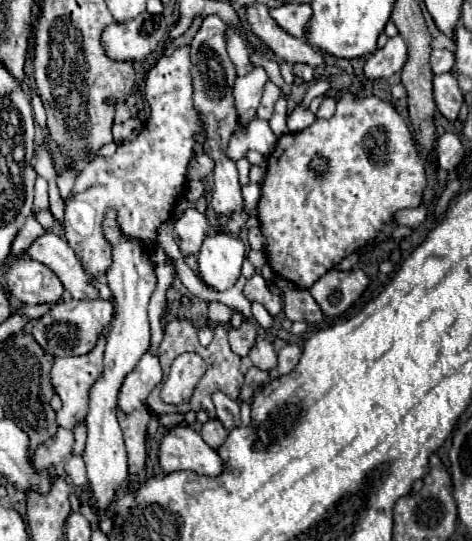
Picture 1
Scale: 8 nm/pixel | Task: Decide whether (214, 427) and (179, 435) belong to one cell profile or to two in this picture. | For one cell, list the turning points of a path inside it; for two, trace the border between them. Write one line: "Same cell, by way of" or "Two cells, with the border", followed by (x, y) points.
Two cells, with the border (198, 429), (203, 441), (209, 447), (217, 450)

